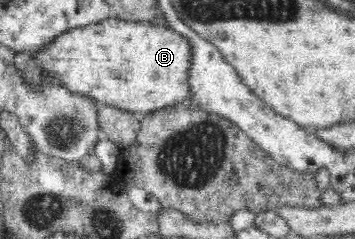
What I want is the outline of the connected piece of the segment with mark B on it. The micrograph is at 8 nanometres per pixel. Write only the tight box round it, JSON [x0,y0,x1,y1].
[31,16,194,117]

